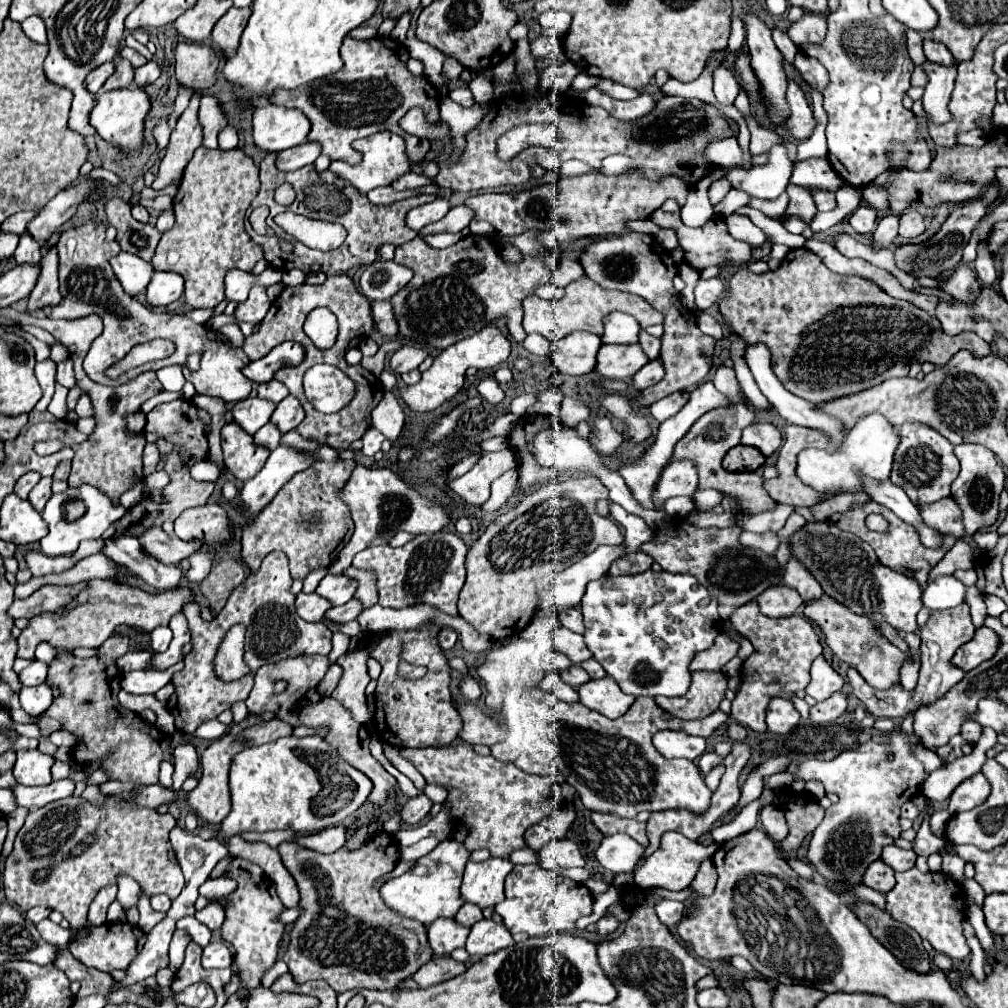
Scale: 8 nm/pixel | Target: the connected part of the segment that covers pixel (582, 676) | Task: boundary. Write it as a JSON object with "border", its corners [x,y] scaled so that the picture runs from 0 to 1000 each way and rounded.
{"border":[[[566,660],[564,664],[557,666],[557,672],[559,672],[559,676],[564,678],[566,682],[574,682],[574,680],[578,680],[578,678],[584,676],[584,670],[582,670],[582,666],[580,666],[576,660]]]}

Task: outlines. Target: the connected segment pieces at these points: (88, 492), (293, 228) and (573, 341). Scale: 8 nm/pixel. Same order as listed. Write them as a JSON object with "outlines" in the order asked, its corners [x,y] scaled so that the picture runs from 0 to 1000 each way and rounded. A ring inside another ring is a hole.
{"outlines":[[[[90,481],[66,483],[66,487],[53,491],[53,493],[47,497],[47,501],[45,501],[43,509],[41,509],[41,513],[43,513],[43,515],[47,517],[47,521],[49,521],[49,529],[39,537],[39,539],[41,539],[41,547],[43,547],[45,551],[51,551],[51,553],[55,553],[55,551],[70,551],[70,549],[76,547],[76,543],[78,543],[78,539],[80,539],[82,535],[98,535],[98,533],[102,531],[102,527],[104,527],[110,519],[118,517],[122,511],[124,511],[124,503],[114,501],[114,499],[112,499],[104,489],[100,489],[98,485],[94,485],[94,483],[90,483]],[[76,501],[80,503],[78,509],[74,507]]],[[[289,209],[275,213],[273,221],[277,225],[281,225],[297,241],[301,241],[309,247],[316,247],[316,249],[334,247],[344,235],[344,229],[334,221],[305,217],[301,213],[293,213]]],[[[572,328],[563,332],[551,342],[547,356],[555,370],[580,372],[590,366],[590,360],[592,360],[590,354],[594,344],[596,344],[596,336],[592,332]]]]}

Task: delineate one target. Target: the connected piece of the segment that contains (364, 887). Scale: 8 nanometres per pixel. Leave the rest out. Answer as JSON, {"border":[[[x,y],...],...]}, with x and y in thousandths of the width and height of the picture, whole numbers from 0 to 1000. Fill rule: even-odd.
{"border":[[[374,824],[356,842],[336,842],[334,846],[326,846],[326,848],[305,844],[305,842],[297,840],[295,836],[283,834],[277,838],[277,848],[279,848],[283,860],[287,862],[287,866],[291,868],[291,872],[295,874],[297,888],[299,888],[299,894],[297,894],[299,906],[287,926],[289,934],[281,947],[281,953],[285,955],[287,965],[293,975],[320,971],[330,979],[332,985],[340,985],[344,981],[390,983],[390,981],[396,981],[396,977],[402,971],[408,971],[408,969],[414,971],[416,977],[428,979],[428,977],[439,975],[443,971],[449,971],[449,969],[461,965],[461,961],[463,961],[461,955],[455,955],[447,949],[430,949],[430,941],[426,939],[422,918],[388,904],[380,896],[376,882],[372,880],[372,874],[376,870],[388,866],[392,862],[392,858],[396,856],[396,836],[394,836],[392,828]]]}

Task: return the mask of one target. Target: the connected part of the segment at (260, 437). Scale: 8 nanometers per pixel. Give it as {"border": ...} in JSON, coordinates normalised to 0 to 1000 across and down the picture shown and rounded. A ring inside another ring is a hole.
{"border":[[[265,420],[263,424],[259,424],[251,434],[253,434],[253,438],[257,441],[261,441],[261,443],[265,443],[269,447],[273,443],[277,443],[277,439],[279,439],[279,428],[271,420]]]}

